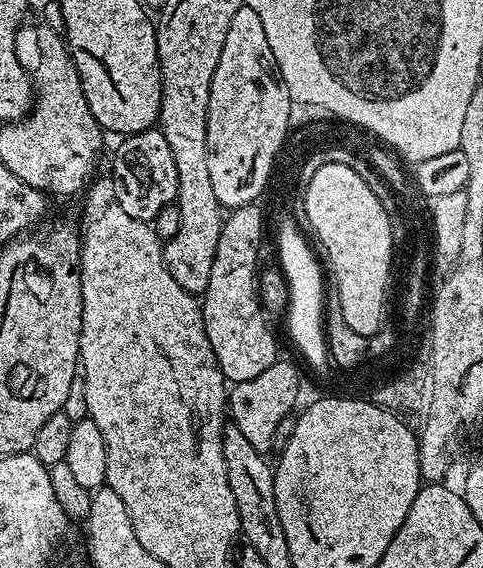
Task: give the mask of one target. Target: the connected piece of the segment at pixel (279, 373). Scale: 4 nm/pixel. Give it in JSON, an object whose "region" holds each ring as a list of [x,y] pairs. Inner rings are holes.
{"region":[[[276,360],[265,368],[258,376],[253,376],[253,380],[236,382],[229,390],[229,418],[237,427],[241,428],[241,436],[253,444],[253,448],[264,452],[271,450],[273,436],[277,424],[285,420],[295,406],[295,401],[299,398],[299,370],[291,362]]]}

